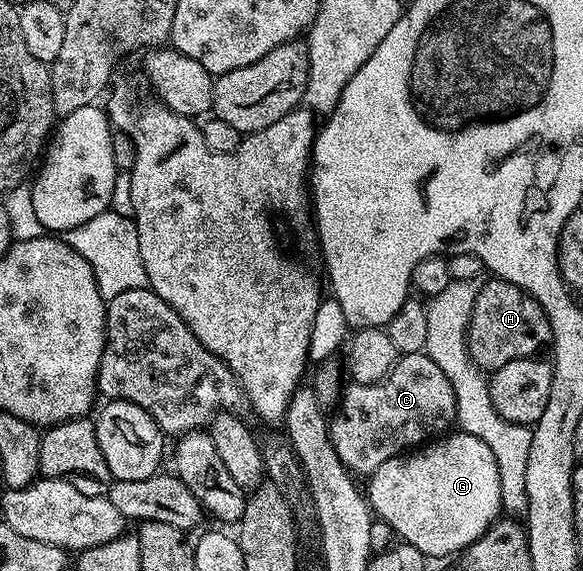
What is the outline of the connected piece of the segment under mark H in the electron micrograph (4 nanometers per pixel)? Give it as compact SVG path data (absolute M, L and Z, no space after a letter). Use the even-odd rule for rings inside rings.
M499 279L485 280L479 286L472 318L468 324L468 350L476 364L485 371L495 371L506 367L506 363L514 363L514 359L534 357L541 352L540 348L547 346L552 339L552 328L548 316L542 307L526 291L522 291L514 283Z

